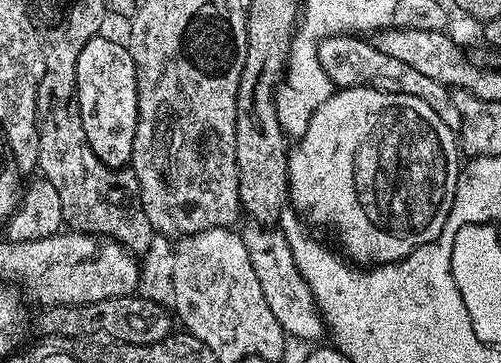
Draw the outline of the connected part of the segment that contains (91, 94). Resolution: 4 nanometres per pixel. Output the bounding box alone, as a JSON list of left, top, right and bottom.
[76,36,138,168]

